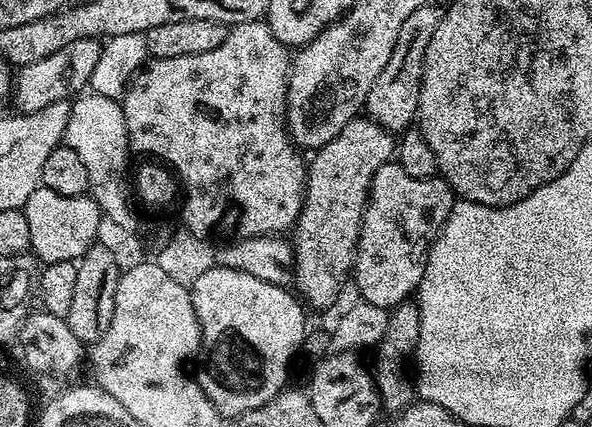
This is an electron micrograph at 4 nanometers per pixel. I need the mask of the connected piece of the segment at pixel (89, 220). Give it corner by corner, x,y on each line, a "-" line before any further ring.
41,185
28,197
24,210
28,217
30,251
43,264
81,259
88,248
95,246
98,226
104,223
102,211
89,194
68,197

